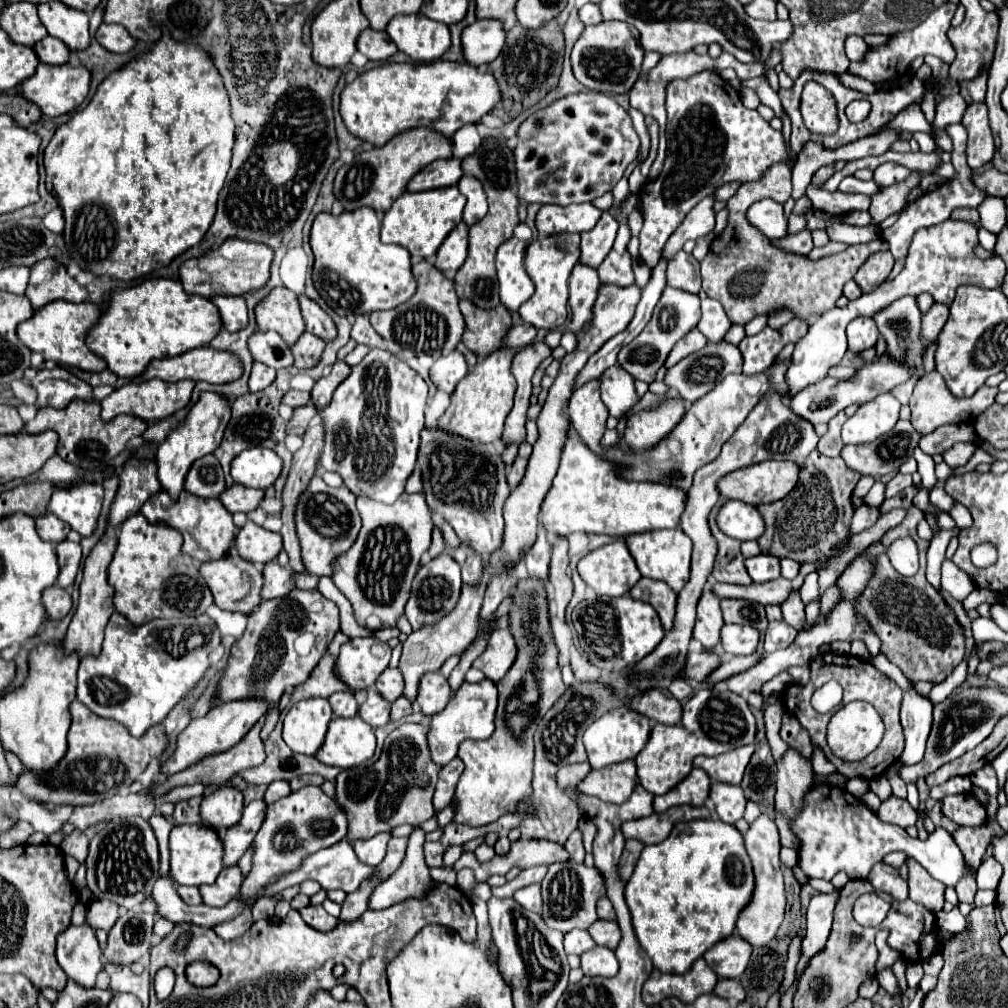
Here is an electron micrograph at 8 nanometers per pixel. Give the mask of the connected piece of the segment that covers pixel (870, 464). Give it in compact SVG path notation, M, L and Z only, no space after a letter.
M899 419L889 433L875 439L873 443L845 445L841 457L851 469L859 471L861 475L879 479L885 473L897 471L897 467L913 455L919 439L921 435L913 429L911 421Z

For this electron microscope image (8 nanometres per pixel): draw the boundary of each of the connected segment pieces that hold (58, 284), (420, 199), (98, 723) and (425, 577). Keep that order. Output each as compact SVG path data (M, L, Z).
M47 257L45 261L37 261L37 265L31 267L31 277L25 295L37 311L43 305L57 299L81 303L87 297L87 289L81 287L67 273L67 269L61 263L57 263L57 259Z
M455 185L451 187L439 187L433 191L419 191L409 193L405 191L401 197L397 197L389 211L383 215L381 223L381 241L383 243L397 243L405 247L413 257L431 257L437 253L443 239L449 235L449 231L461 221L465 207L465 197L459 193Z
M77 699L71 703L71 729L69 729L69 749L65 757L57 763L57 769L53 769L53 789L45 789L33 773L21 773L17 779L13 779L13 785L21 791L21 795L35 803L55 803L55 805L93 805L99 801L99 783L101 783L101 799L109 795L109 791L123 785L131 785L139 773L145 771L149 761L157 757L165 749L165 729L163 725L155 725L153 729L147 729L141 737L133 737L127 733L123 725L119 725L113 719L97 717L95 713L89 713L85 705L81 705Z
M443 551L431 563L419 567L419 571L417 571L417 575L413 579L411 597L409 597L407 607L405 607L405 617L409 619L413 629L419 629L423 625L433 625L457 605L459 593L461 593L461 571L459 571L459 565L455 563L455 559L447 551Z

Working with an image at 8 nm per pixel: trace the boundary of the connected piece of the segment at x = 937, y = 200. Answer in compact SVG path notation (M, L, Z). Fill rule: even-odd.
M955 123L955 125L949 125L945 131L947 131L947 135L953 139L953 167L955 167L955 171L957 171L957 177L955 177L951 183L937 187L935 191L921 195L913 205L909 205L909 207L901 213L901 217L899 217L889 229L881 231L881 235L885 233L883 239L889 243L891 253L893 253L895 259L903 259L903 257L905 257L907 247L909 247L909 243L911 243L911 237L913 237L913 233L915 233L917 229L921 229L921 227L931 227L931 225L937 225L937 223L949 219L949 215L951 215L951 211L953 211L955 207L977 207L977 205L983 201L983 197L987 195L987 193L983 193L981 189L977 189L977 187L971 183L971 169L969 169L969 165L967 165L967 161L965 161L965 143L967 143L967 129L965 129L965 125L963 125L963 123Z

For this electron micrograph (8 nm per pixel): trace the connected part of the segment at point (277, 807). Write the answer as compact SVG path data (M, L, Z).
M303 787L279 801L271 803L267 807L267 817L265 817L259 833L255 835L253 867L251 867L249 875L243 879L241 893L239 893L241 901L245 901L245 913L237 915L233 921L223 921L221 925L215 925L213 931L225 941L233 941L233 939L241 937L253 923L251 907L253 907L257 893L261 893L261 889L265 889L265 885L273 885L273 881L277 881L277 877L283 877L285 873L297 869L297 865L301 865L301 861L305 857L309 857L311 853L317 853L319 849L335 845L345 835L347 835L345 813L331 797L327 797L321 791L321 787Z

